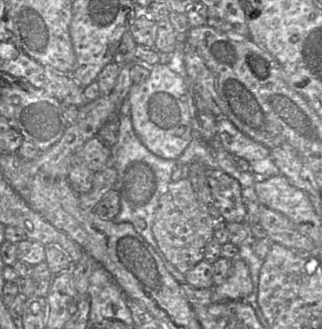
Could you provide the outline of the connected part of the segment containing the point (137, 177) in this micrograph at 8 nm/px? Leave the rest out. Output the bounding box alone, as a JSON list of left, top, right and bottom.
[111,96,186,283]

